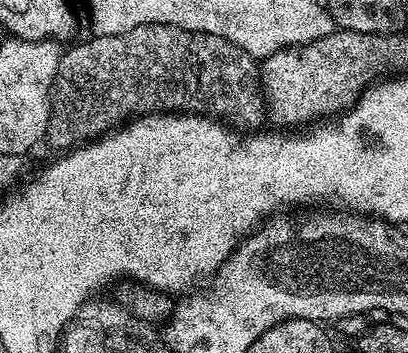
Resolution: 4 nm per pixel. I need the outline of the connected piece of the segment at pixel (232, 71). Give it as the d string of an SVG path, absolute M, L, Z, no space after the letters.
M148 23L139 25L122 35L93 35L86 43L74 42L73 48L66 50L59 61L57 70L57 80L51 88L51 114L49 116L49 130L47 132L47 143L60 149L72 149L88 143L90 139L99 139L115 127L122 123L129 122L130 119L138 115L156 115L158 113L192 113L195 115L208 115L211 119L216 119L225 124L226 127L240 131L242 133L253 133L258 130L267 119L267 108L265 97L259 82L259 63L252 55L248 55L239 45L227 41L223 37L215 37L211 33L199 33L198 31L188 31L179 29L171 25L159 25L158 23Z

